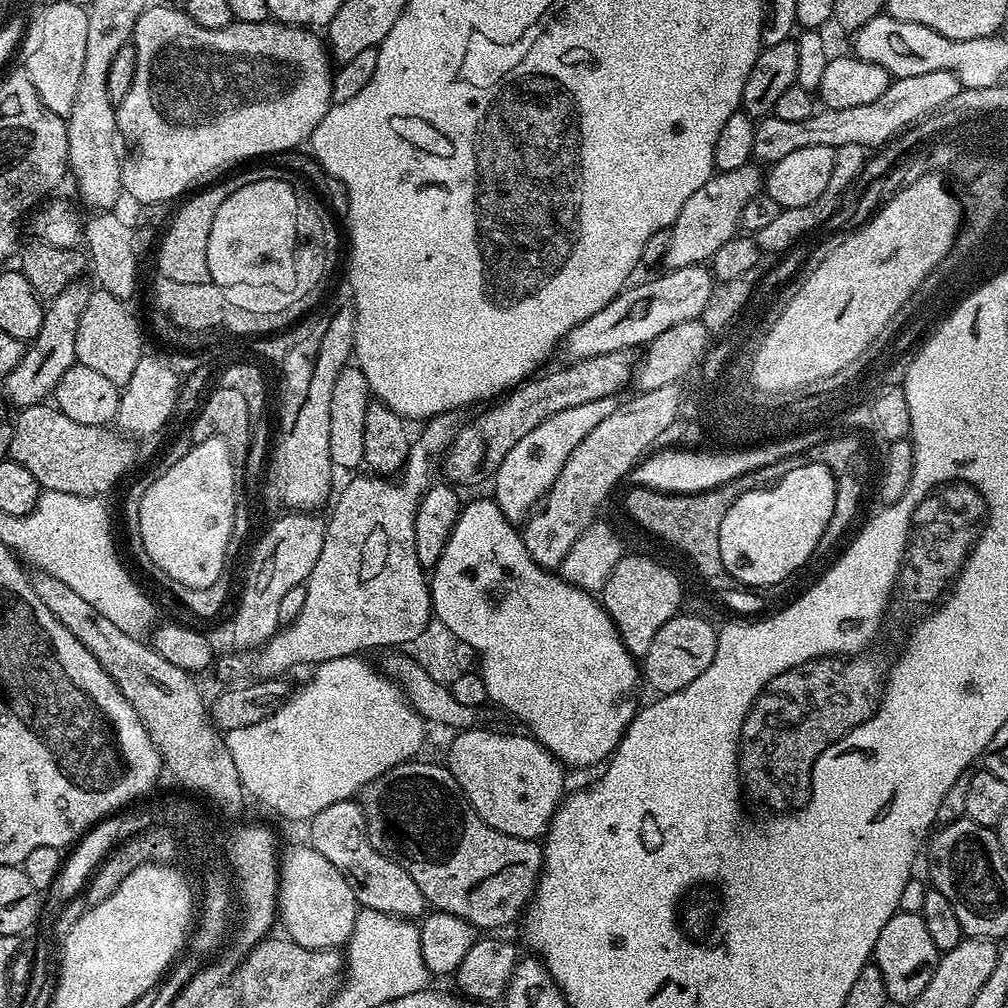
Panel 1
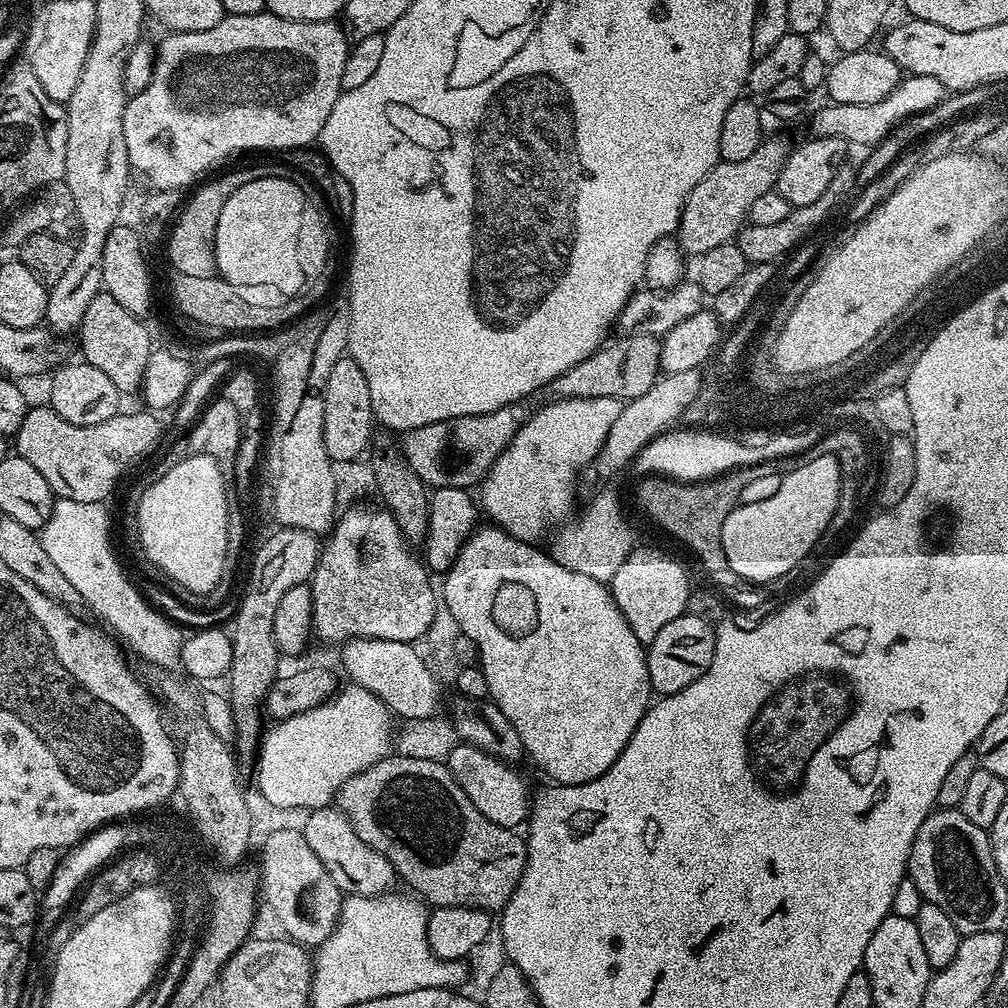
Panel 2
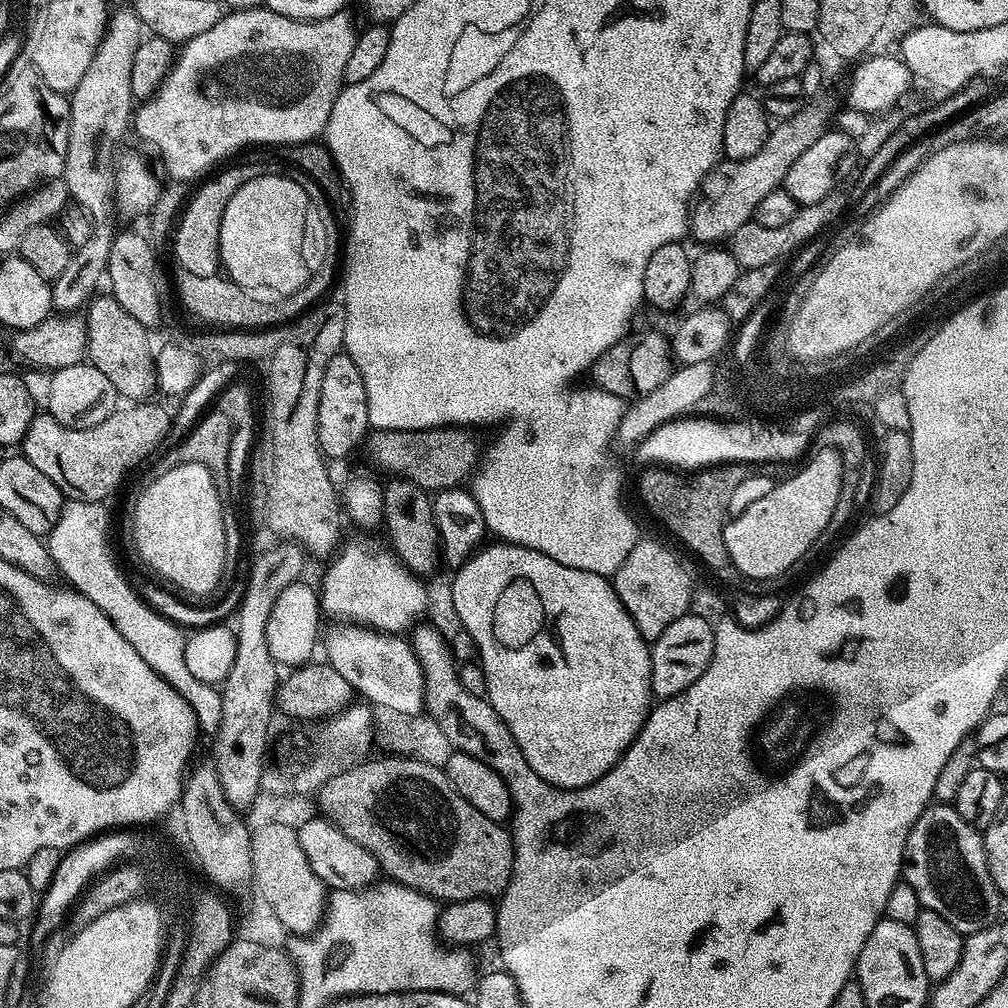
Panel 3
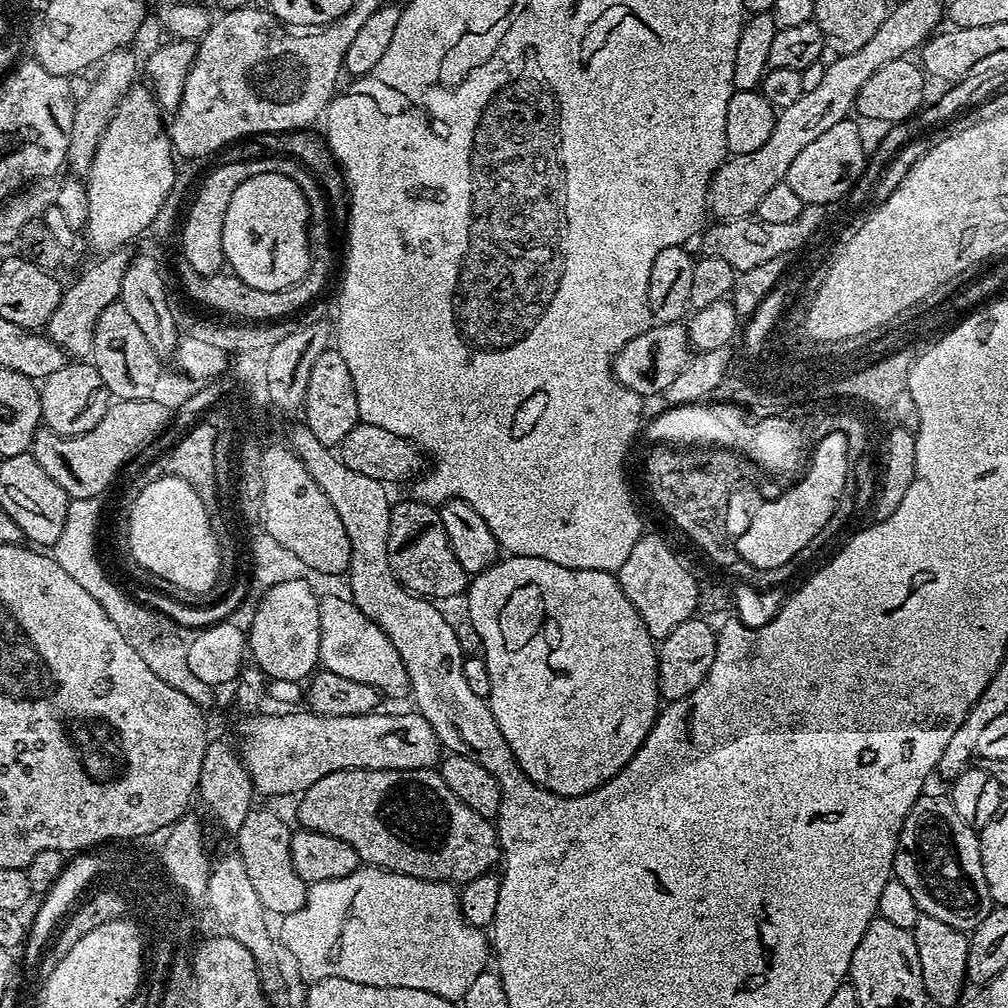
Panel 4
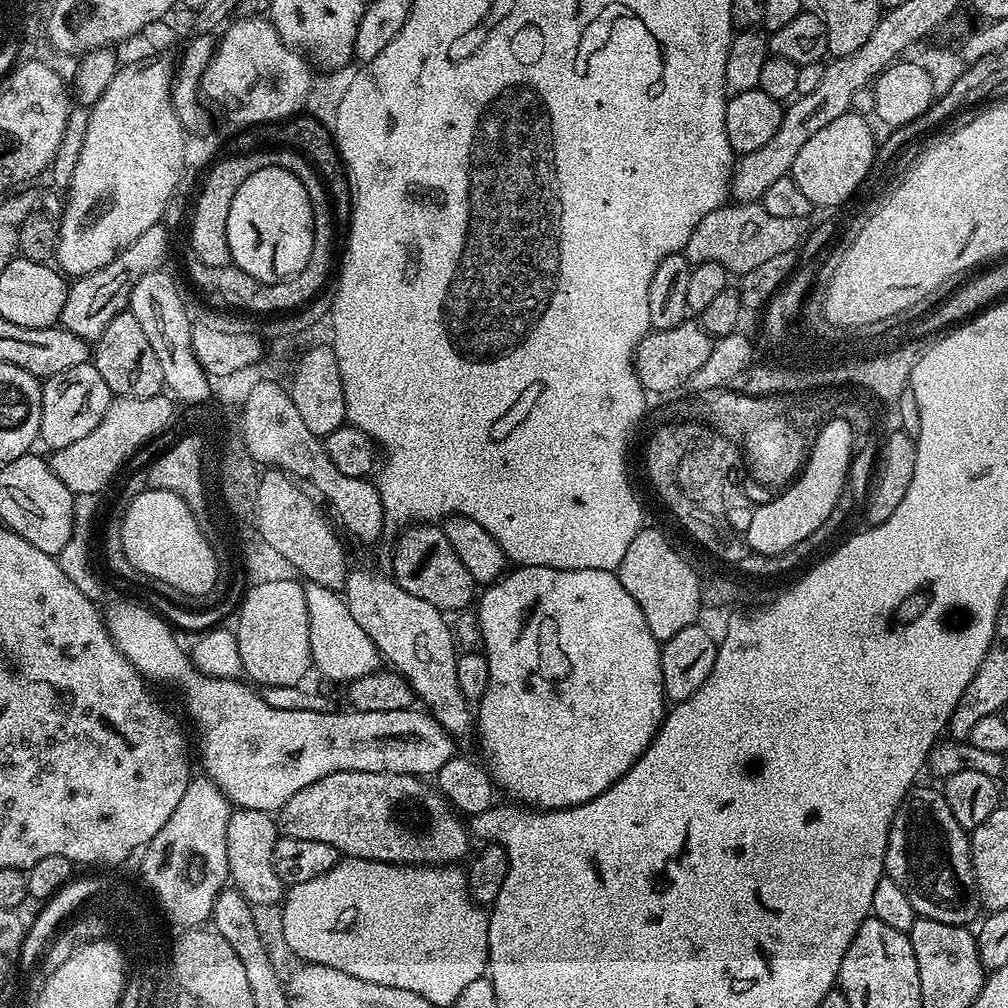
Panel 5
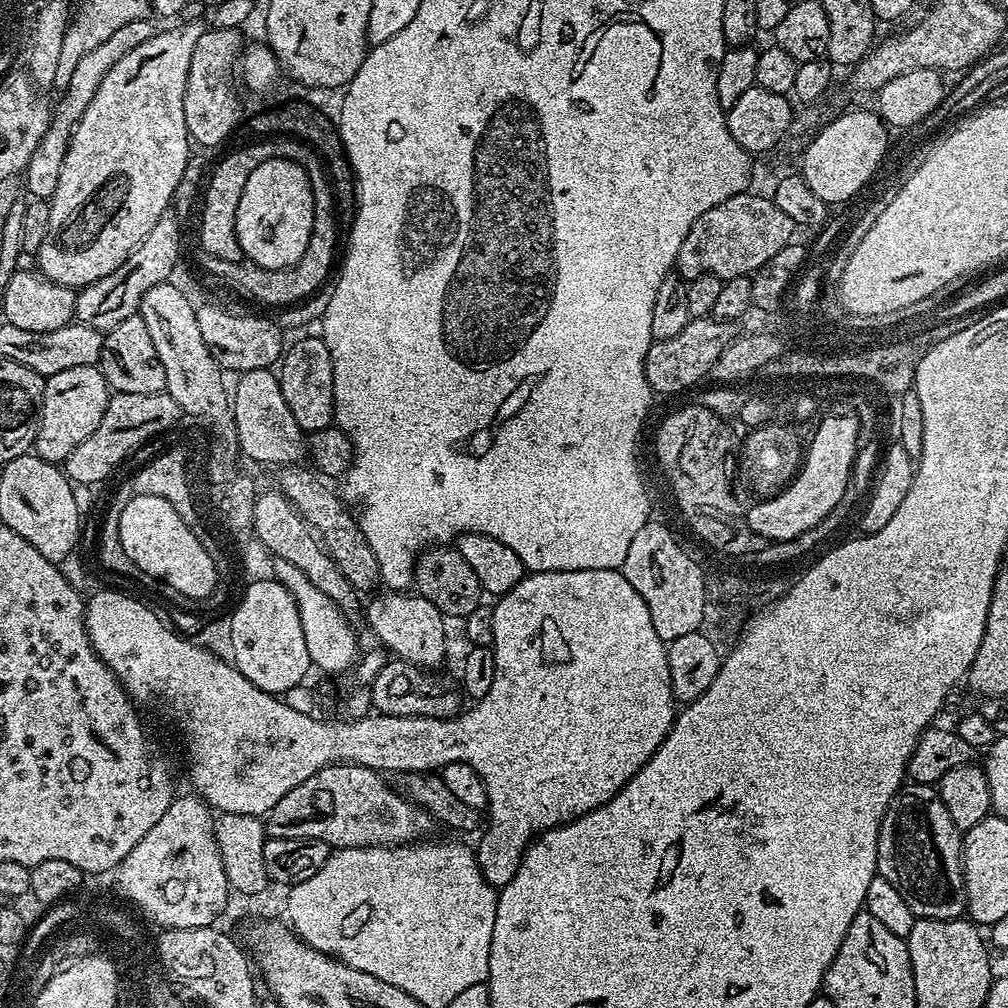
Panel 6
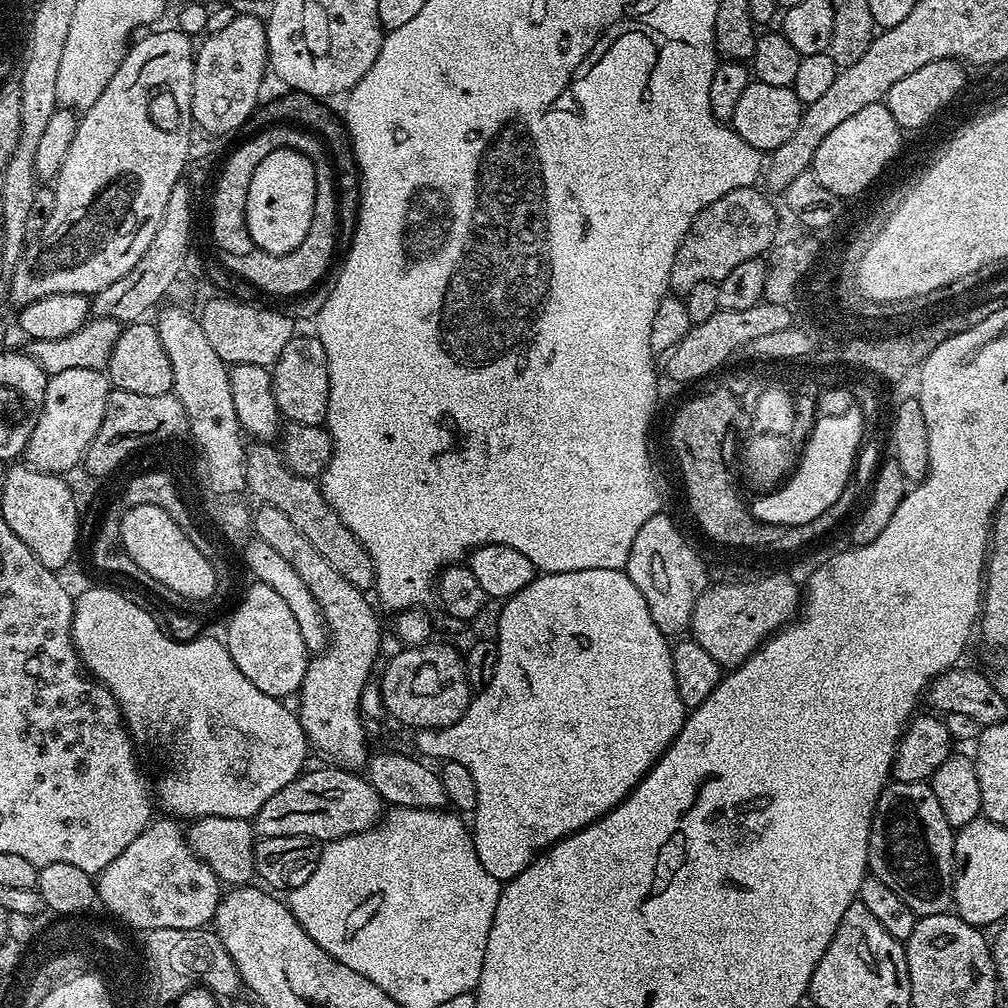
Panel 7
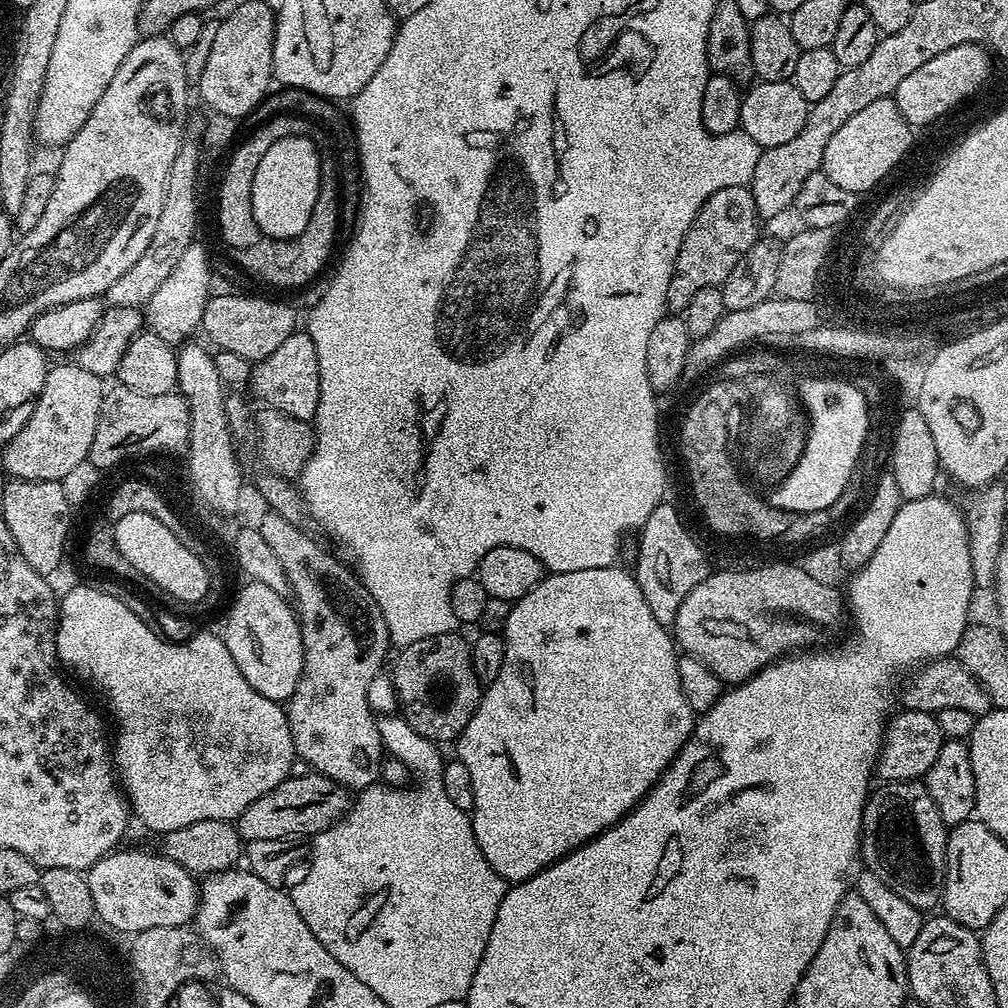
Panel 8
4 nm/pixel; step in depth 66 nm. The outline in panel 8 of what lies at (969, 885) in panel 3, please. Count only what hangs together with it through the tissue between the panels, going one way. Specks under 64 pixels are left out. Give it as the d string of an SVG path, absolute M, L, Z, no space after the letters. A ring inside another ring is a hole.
M890 780L879 786L881 788L877 792L875 789L864 805L864 827L860 833L863 867L878 874L878 878L882 878L882 882L886 882L894 894L906 898L910 906L921 910L929 910L935 904L937 907L944 894L944 863L949 833L942 814L938 814L938 806L934 806L927 788L920 780Z

